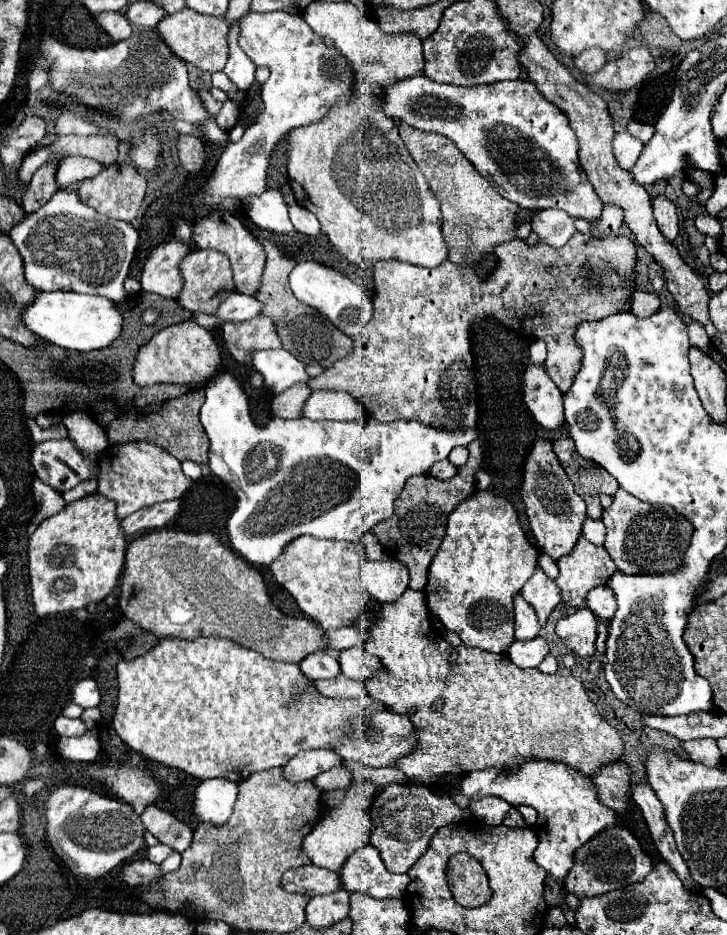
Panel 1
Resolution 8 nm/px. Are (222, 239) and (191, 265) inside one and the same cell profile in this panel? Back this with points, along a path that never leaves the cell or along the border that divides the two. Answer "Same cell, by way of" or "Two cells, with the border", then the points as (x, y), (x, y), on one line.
Two cells, with the border (193, 247), (195, 249), (202, 250), (217, 250), (218, 252), (224, 253), (226, 256), (228, 256), (231, 264), (231, 269), (233, 272), (234, 291)

